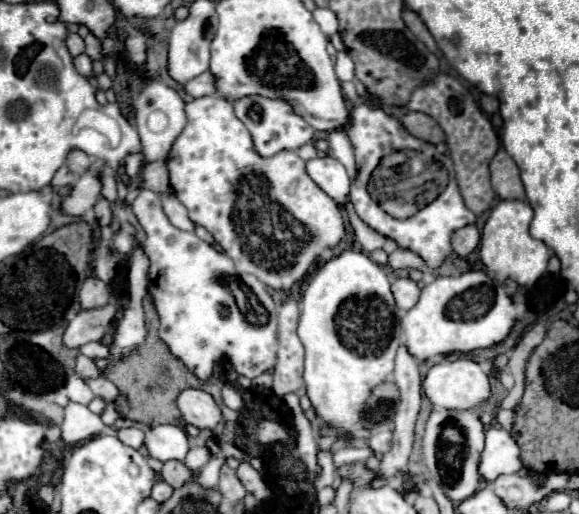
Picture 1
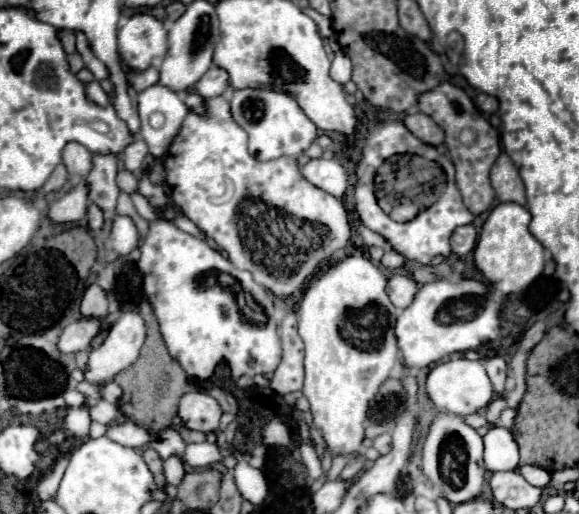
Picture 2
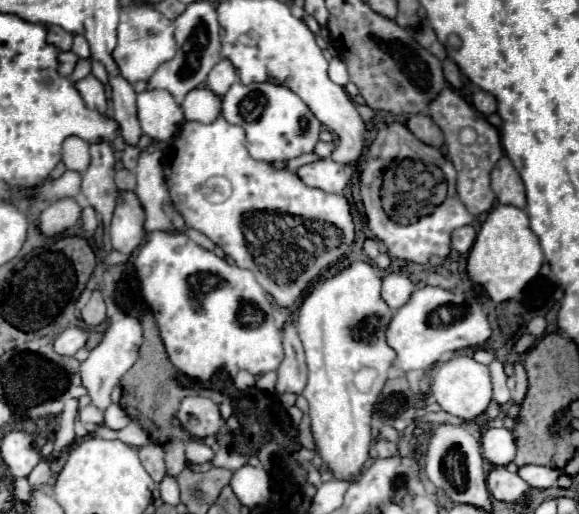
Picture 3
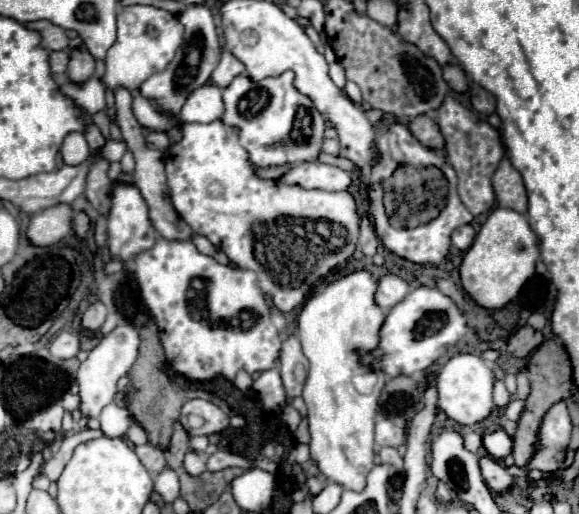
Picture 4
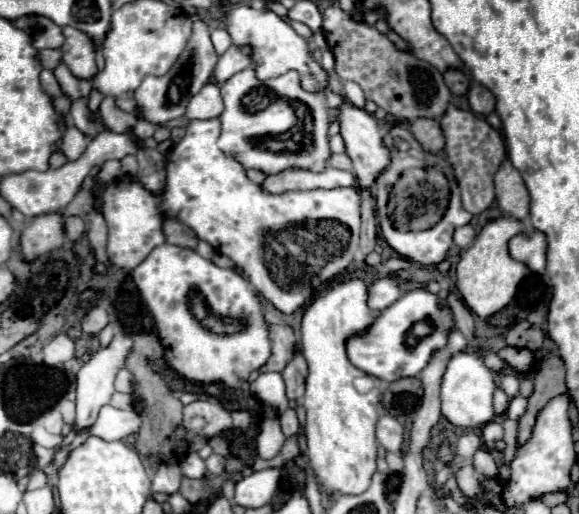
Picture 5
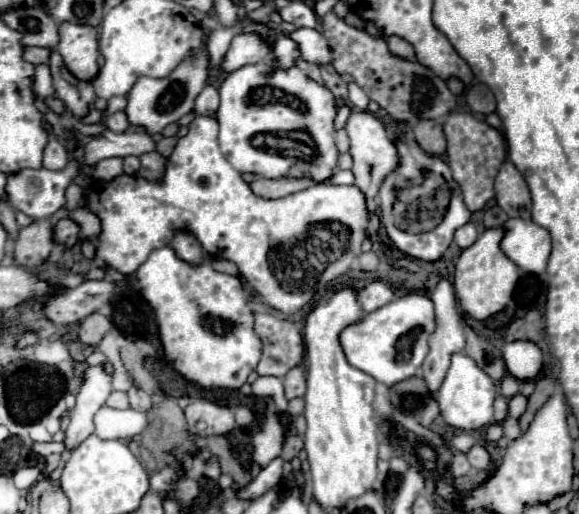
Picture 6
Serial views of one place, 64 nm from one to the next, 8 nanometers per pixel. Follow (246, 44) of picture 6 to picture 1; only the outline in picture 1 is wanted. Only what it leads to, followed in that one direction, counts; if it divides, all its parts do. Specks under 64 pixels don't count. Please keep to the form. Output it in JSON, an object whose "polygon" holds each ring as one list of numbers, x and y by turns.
{"polygon":[[204,72,192,80,188,80,188,84,182,84,184,92,190,96,190,98,200,98,200,96,212,96,216,94,216,88,214,88,214,78,210,72]]}

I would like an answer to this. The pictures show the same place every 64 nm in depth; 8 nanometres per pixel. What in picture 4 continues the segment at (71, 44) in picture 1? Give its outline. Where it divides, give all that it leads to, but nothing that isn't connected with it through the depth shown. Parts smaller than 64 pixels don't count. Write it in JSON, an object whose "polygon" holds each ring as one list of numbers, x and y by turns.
{"polygon":[[38,20,26,24,32,30,38,30,42,34,42,46,46,50,66,50,70,44,70,38,66,36,66,30,48,22,48,20]]}

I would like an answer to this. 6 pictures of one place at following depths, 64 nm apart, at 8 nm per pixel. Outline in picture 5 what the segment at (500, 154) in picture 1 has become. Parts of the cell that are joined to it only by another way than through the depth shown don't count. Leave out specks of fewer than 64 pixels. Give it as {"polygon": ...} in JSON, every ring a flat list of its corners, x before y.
{"polygon":[[508,158,500,164,494,176,494,186,500,210,518,220,528,220,528,208,530,208,528,190,524,186,520,172,510,164]]}

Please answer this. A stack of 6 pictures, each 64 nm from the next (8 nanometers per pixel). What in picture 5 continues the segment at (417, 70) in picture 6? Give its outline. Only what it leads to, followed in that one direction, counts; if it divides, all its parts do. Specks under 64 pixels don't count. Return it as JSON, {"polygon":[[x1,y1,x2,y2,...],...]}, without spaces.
{"polygon":[[338,2,324,8,322,24,326,42,336,58,336,74,346,82,356,82,368,100,396,118,416,120,420,116,440,118,450,102,450,90,438,68,422,62,412,50,398,50,394,42,366,22,356,22,350,12,344,12]]}

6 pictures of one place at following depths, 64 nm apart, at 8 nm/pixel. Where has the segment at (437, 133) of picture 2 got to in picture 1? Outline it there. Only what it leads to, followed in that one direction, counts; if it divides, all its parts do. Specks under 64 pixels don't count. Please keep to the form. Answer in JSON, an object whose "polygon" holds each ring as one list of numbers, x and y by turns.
{"polygon":[[408,112,404,118,402,118,402,124,406,126,406,130,416,136,416,138,422,138,430,144,440,144,444,140,444,132,442,128,436,124,436,120,432,120,428,114,422,114,422,112]]}

